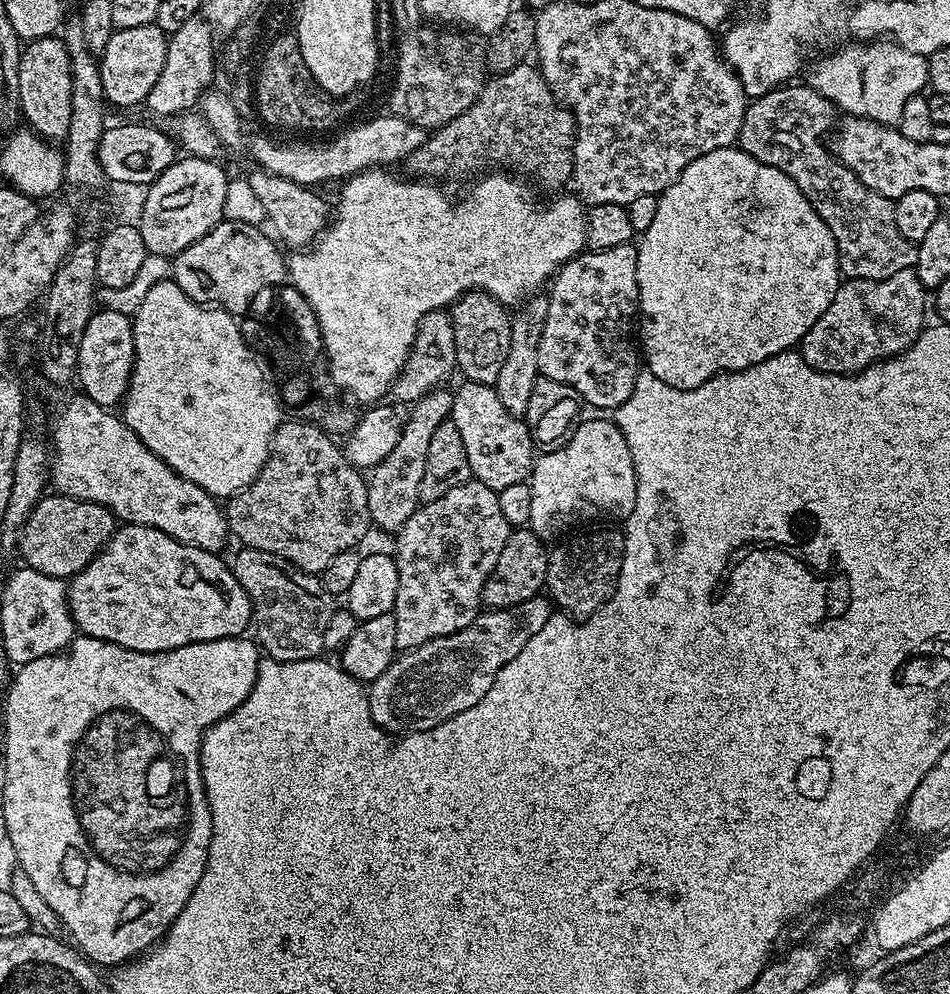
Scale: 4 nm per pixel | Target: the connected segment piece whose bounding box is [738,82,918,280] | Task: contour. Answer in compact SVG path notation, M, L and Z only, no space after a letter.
M792 82L787 86L781 86L768 92L764 96L757 96L749 103L748 109L744 112L744 121L742 122L742 130L738 146L746 154L750 154L754 158L758 158L758 162L762 162L766 166L774 166L778 170L782 170L782 174L786 174L796 183L798 190L802 190L802 194L806 194L806 198L810 202L810 206L814 206L814 210L822 218L822 222L826 222L826 226L830 226L830 234L834 234L834 242L838 246L838 258L840 259L841 273L850 280L885 280L890 278L890 274L898 274L898 270L906 270L907 268L915 268L918 262L918 248L913 241L902 238L902 234L898 231L898 222L894 222L894 203L889 197L878 194L874 190L870 190L870 186L863 184L857 176L845 166L840 159L836 157L835 151L831 147L828 148L820 139L824 135L831 133L838 124L838 109L832 104L830 98L826 98L817 88L809 88L807 83Z

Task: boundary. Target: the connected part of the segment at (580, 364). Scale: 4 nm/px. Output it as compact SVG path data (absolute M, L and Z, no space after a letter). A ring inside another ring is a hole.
M635 243L614 246L610 250L598 250L597 252L585 250L573 260L568 260L564 263L551 281L550 289L552 288L552 292L549 291L547 293L548 309L546 310L546 322L542 326L542 338L538 341L538 370L543 379L562 382L566 386L570 386L578 393L585 405L593 404L596 408L609 408L609 410L620 408L622 402L626 402L626 398L630 398L630 394L634 394L634 382L642 371L642 360L638 355L638 344L634 339L634 329L638 324L638 309L640 306L640 299L638 298L637 251L638 248Z

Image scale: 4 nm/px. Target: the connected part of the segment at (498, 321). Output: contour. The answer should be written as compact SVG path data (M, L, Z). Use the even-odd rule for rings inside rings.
M475 291L461 296L448 313L454 326L457 371L463 373L467 381L495 385L510 350L512 321L509 311L492 296Z

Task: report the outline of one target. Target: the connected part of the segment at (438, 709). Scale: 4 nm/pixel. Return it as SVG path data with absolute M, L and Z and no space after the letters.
M538 595L526 602L518 602L518 606L481 611L476 621L460 632L446 634L417 648L401 651L392 665L378 679L371 681L367 689L374 722L389 734L425 732L454 718L454 714L462 714L462 710L470 710L470 706L478 706L478 702L482 702L482 694L490 690L498 670L502 670L502 666L506 666L506 662L510 662L510 658L514 658L514 654L518 654L518 650L522 650L522 646L526 646L526 642L530 642L530 638L534 638L542 626L546 626L552 615L553 605L543 595Z

